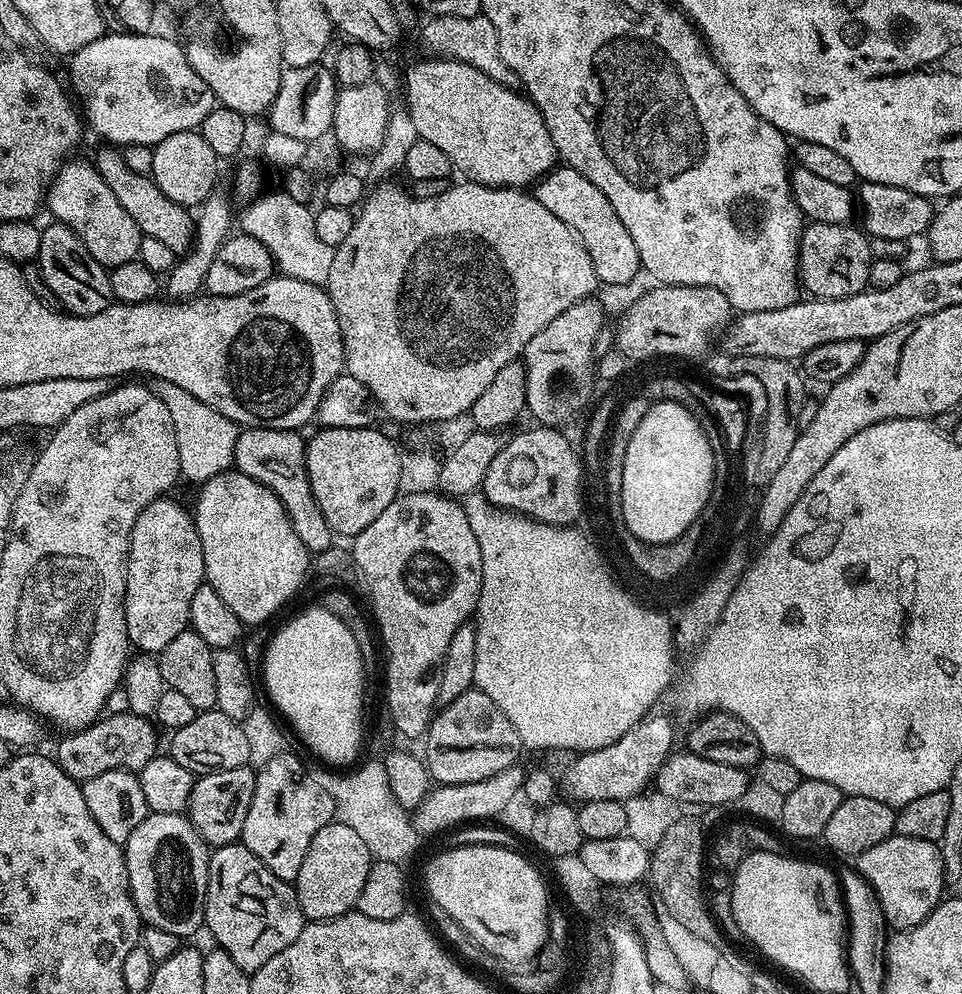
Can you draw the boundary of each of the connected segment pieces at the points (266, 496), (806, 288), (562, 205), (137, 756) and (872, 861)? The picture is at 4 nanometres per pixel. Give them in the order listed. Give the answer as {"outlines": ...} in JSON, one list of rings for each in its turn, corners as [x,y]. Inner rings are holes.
{"outlines":[[[[229,470],[199,485],[194,507],[198,538],[202,542],[206,583],[216,591],[218,598],[238,614],[241,625],[260,624],[268,620],[304,584],[304,575],[310,570],[310,554],[302,546],[302,538],[294,534],[294,526],[278,498],[262,482],[246,474]]],[[[830,222],[809,223],[800,234],[800,253],[797,272],[803,291],[809,297],[822,300],[846,298],[869,287],[868,275],[874,253],[868,243],[869,237],[851,223],[831,224]]],[[[567,166],[553,167],[552,171],[541,176],[534,188],[534,195],[554,218],[566,222],[580,240],[580,245],[590,254],[590,262],[596,271],[597,281],[604,284],[628,284],[642,269],[638,258],[638,246],[634,246],[634,238],[630,238],[626,226],[622,226],[622,218],[618,218],[614,206],[610,206],[610,198],[590,182],[578,170]]],[[[121,710],[113,716],[105,715],[86,728],[72,730],[54,751],[54,759],[60,769],[68,777],[77,782],[90,778],[98,778],[98,774],[106,774],[106,770],[124,768],[127,772],[139,773],[150,758],[158,754],[156,748],[156,732],[158,728],[149,717],[135,716],[132,712]]],[[[893,834],[878,842],[878,846],[870,846],[859,856],[858,864],[859,873],[868,880],[881,903],[889,929],[918,926],[945,899],[944,863],[939,847],[931,840]]]]}

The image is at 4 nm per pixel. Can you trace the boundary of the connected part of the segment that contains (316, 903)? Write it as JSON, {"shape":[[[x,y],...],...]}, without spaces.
{"shape":[[[333,822],[322,826],[318,834],[314,834],[314,842],[310,842],[310,850],[306,850],[306,858],[302,858],[302,866],[294,881],[298,906],[302,906],[305,921],[319,922],[321,920],[336,920],[347,912],[353,911],[362,894],[362,886],[366,882],[366,874],[370,874],[374,859],[357,831],[349,826]]]}

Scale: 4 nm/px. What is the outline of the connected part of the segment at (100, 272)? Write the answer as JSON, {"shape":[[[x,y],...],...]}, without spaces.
{"shape":[[[59,222],[51,223],[43,225],[40,234],[42,246],[38,263],[42,278],[46,278],[46,285],[50,286],[50,290],[56,295],[56,304],[65,313],[74,316],[93,316],[106,310],[114,303],[108,277],[109,269],[102,267],[94,254],[86,250],[74,230]]]}

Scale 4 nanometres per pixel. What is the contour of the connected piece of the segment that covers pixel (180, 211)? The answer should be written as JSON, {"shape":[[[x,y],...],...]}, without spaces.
{"shape":[[[100,147],[104,148],[98,149],[96,157],[94,157],[98,174],[102,174],[102,182],[106,182],[106,186],[110,186],[114,198],[118,198],[122,210],[126,210],[126,214],[130,214],[130,218],[134,218],[141,233],[159,238],[177,254],[187,252],[192,247],[194,235],[193,213],[189,209],[183,208],[178,202],[170,202],[170,198],[166,198],[166,194],[162,194],[162,190],[158,190],[158,186],[153,182],[151,176],[134,174],[134,170],[130,170],[130,166],[126,166],[123,151],[119,147]]]}

